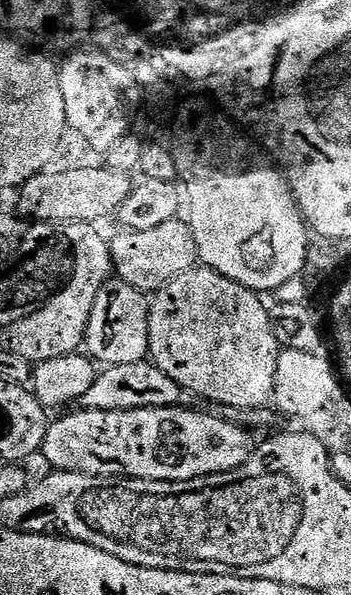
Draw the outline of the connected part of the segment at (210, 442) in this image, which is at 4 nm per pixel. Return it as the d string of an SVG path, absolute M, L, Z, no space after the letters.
M189 407L117 409L112 412L99 409L68 411L63 414L68 416L60 420L52 419L48 423L41 456L57 472L125 476L129 480L196 480L202 476L231 472L251 457L252 433L247 428L223 419L222 415L210 416L207 412L194 412Z

